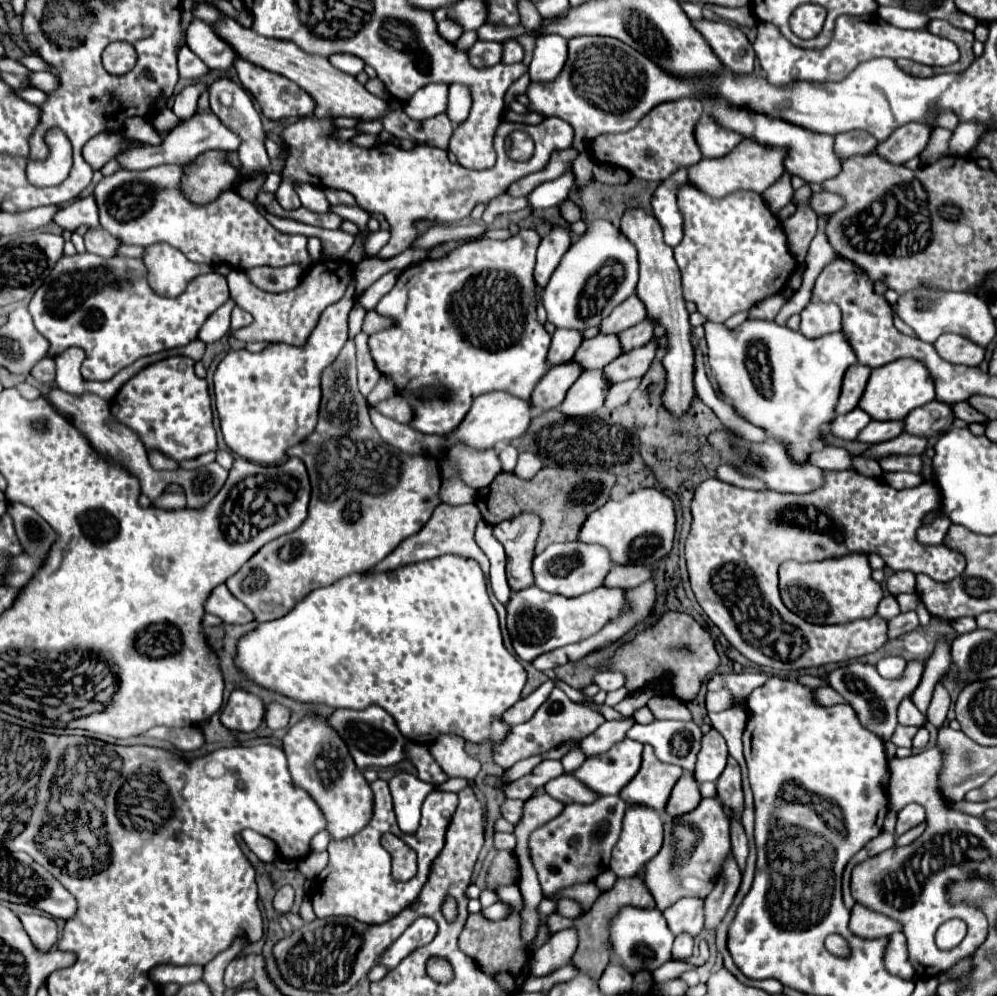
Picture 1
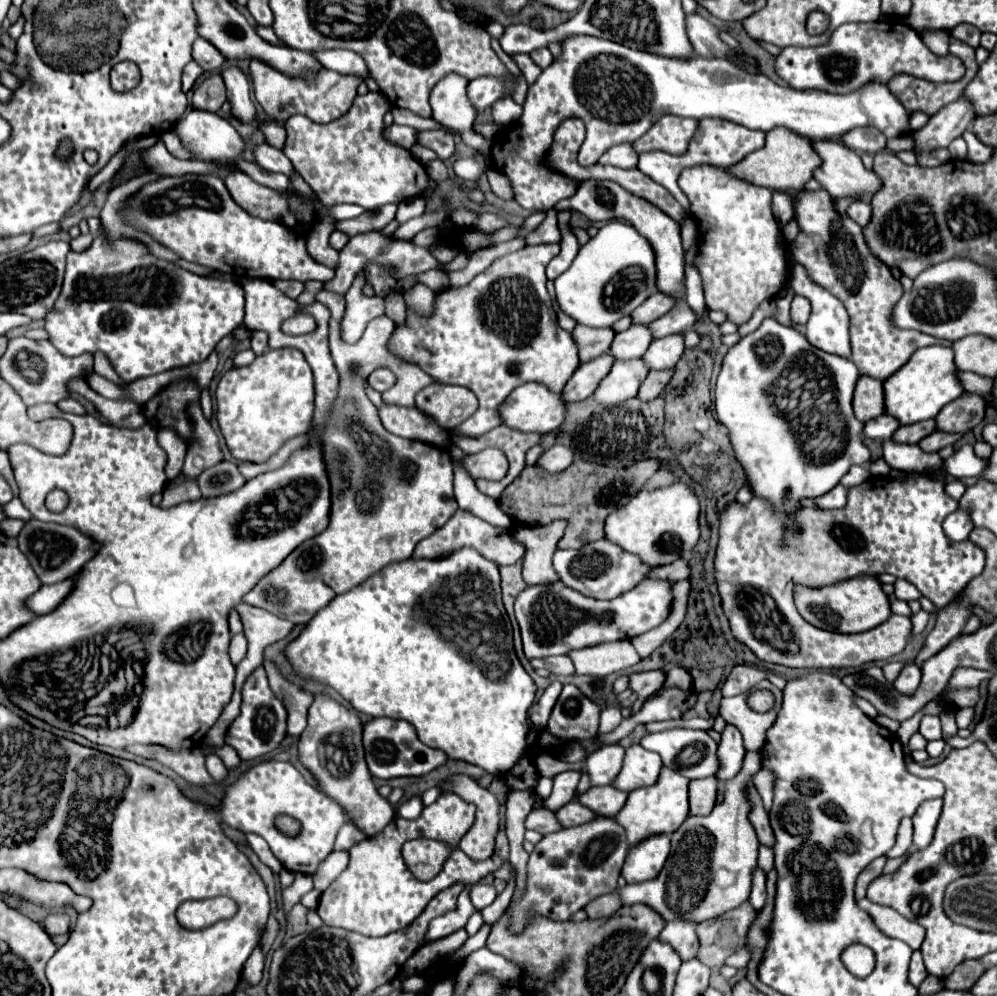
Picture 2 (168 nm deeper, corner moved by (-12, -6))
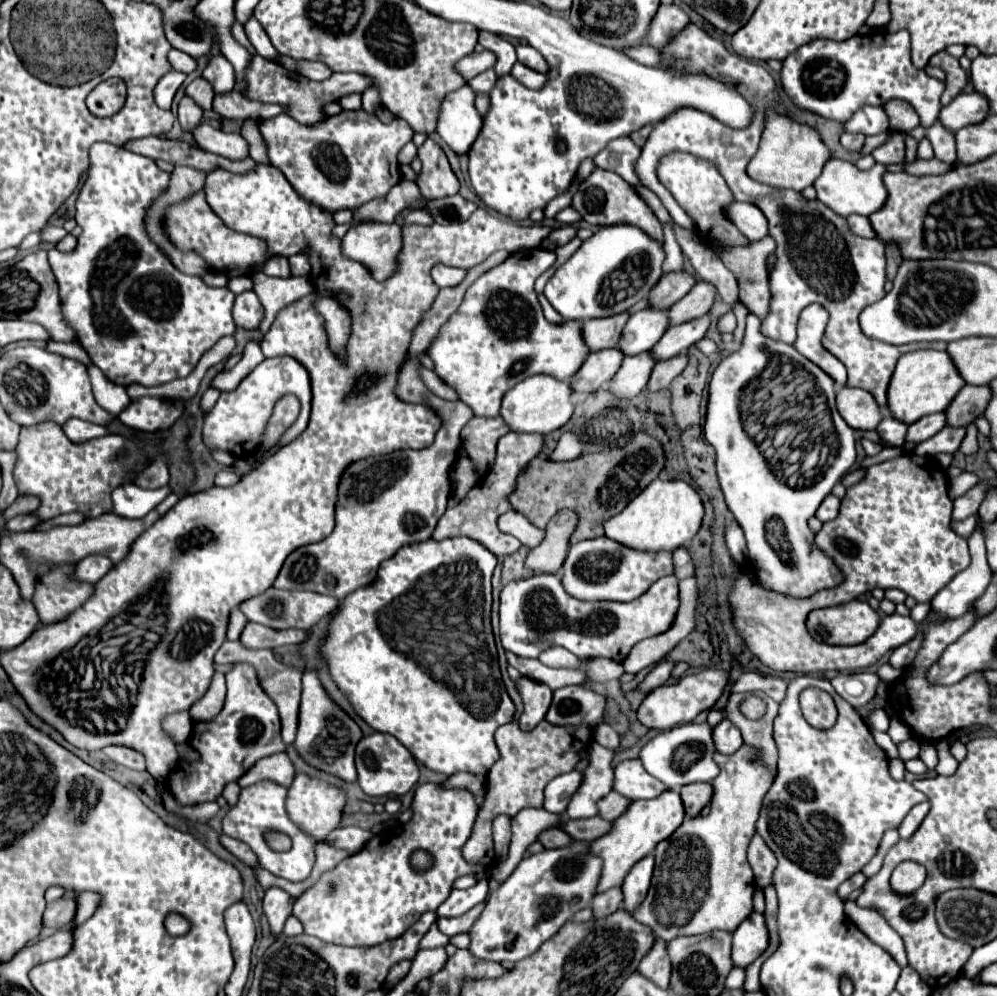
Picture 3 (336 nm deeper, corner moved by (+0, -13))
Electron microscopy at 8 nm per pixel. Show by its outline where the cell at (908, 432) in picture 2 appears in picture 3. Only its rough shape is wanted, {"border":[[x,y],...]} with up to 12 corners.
{"border":[[944,413],[922,417],[908,427],[906,441],[926,441],[946,425]]}

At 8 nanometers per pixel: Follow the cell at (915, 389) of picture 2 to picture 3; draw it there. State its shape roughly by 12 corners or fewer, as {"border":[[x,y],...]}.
{"border":[[946,351],[904,353],[888,409],[910,425],[964,385]]}

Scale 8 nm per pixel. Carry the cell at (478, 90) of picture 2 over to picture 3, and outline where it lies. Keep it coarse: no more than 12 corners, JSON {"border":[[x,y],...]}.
{"border":[[486,69],[468,85],[474,93],[490,93],[496,83],[494,69]]}

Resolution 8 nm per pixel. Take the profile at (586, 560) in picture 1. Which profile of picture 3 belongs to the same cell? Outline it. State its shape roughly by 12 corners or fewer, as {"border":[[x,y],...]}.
{"border":[[608,537],[572,545],[564,589],[586,601],[634,601],[672,573],[672,551]]}

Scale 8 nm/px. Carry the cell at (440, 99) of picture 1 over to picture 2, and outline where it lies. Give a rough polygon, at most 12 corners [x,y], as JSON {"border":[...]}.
{"border":[[444,76],[430,94],[432,120],[490,154],[492,138],[474,130],[468,80]]}

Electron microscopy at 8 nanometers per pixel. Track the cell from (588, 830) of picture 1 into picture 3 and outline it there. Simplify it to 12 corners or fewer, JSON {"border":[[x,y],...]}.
{"border":[[588,845],[518,863],[470,927],[480,961],[516,963],[590,907]]}

